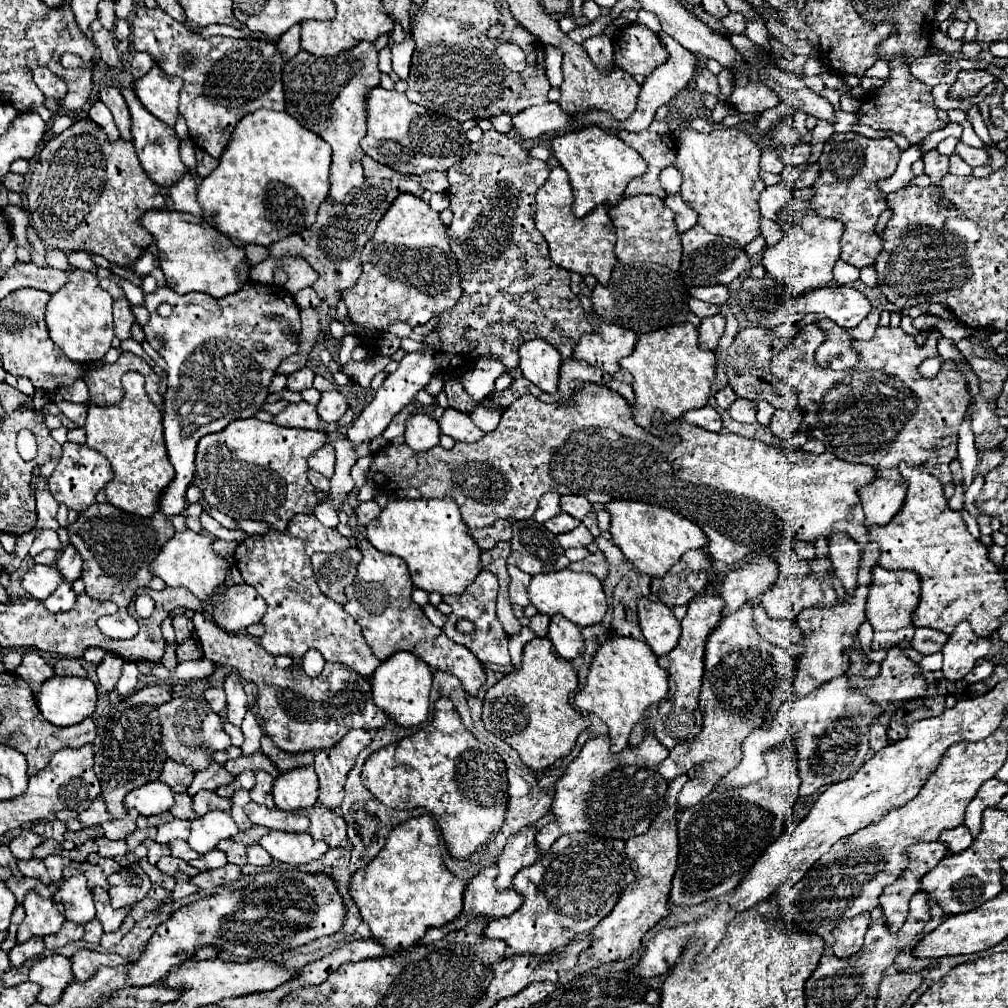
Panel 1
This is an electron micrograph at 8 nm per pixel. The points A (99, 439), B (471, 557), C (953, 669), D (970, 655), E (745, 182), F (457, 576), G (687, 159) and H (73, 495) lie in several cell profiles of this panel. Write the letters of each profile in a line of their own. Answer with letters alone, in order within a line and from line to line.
A
B F
C D
E G
H

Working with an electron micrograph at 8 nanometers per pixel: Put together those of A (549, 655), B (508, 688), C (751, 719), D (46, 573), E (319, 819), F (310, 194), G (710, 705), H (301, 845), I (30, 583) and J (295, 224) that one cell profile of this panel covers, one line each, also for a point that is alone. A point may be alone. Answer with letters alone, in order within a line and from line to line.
A B
C G
D I
E
F J
H

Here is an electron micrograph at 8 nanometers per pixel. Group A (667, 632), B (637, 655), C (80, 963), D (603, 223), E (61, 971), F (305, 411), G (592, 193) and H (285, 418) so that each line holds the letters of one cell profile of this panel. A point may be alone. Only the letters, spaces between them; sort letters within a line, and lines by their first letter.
A
B
C
D
E
F H
G

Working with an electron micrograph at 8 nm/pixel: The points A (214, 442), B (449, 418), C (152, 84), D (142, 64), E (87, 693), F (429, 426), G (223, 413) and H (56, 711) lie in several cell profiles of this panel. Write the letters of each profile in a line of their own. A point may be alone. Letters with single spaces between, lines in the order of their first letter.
A
B
C
D
E H
F
G

